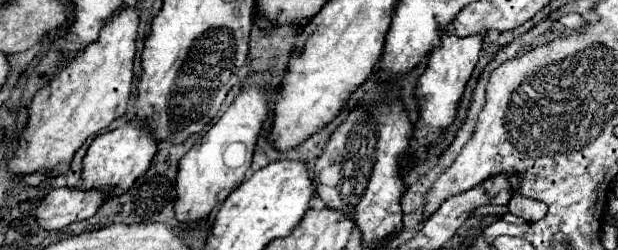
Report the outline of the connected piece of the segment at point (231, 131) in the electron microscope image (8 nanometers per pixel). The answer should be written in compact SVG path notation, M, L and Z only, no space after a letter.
M258 73L250 77L250 85L240 91L228 111L210 127L206 137L202 137L182 159L178 165L176 177L176 193L178 199L174 203L174 213L180 223L198 223L208 219L212 209L222 203L242 181L246 171L252 165L252 153L256 139L262 131L264 121L268 119L266 91L262 83L268 79L268 73Z

